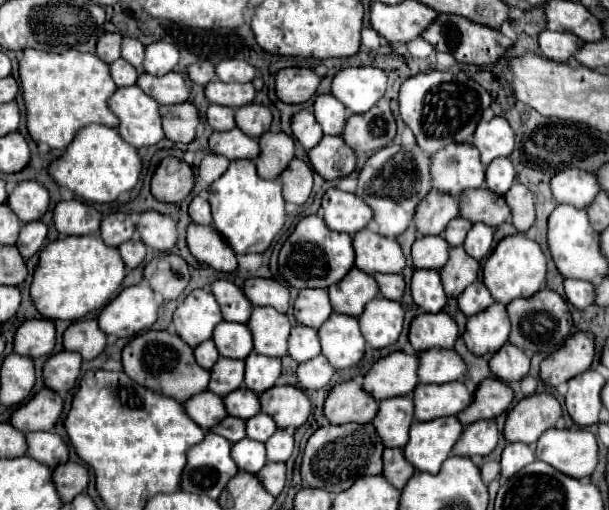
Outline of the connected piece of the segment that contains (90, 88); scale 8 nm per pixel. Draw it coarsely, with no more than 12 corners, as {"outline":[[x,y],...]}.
{"outline":[[25,49],[27,131],[63,151],[85,125],[119,125],[109,65]]}

